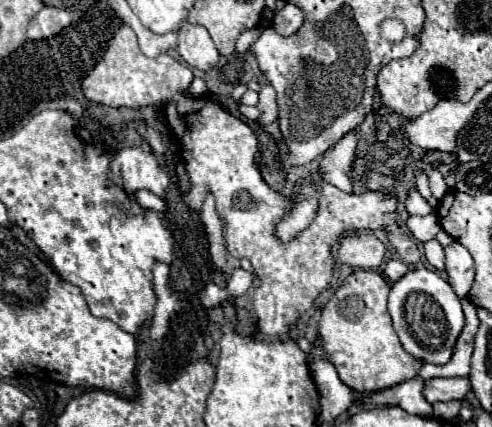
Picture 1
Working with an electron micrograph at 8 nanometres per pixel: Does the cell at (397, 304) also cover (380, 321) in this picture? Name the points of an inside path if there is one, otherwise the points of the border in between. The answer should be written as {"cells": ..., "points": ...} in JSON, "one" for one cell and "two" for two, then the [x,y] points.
{"cells":"two","points":[[391,283],[387,308],[388,313],[391,315],[395,334],[398,334],[403,350],[406,350],[407,354],[412,355],[418,361]]}

